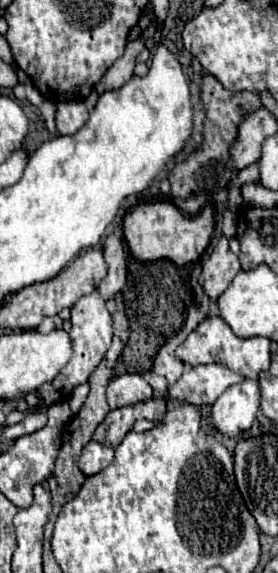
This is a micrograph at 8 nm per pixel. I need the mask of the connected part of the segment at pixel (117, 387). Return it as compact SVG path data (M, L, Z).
M124 374L108 384L106 394L108 394L108 404L114 410L136 402L146 402L154 396L154 390L140 374Z

